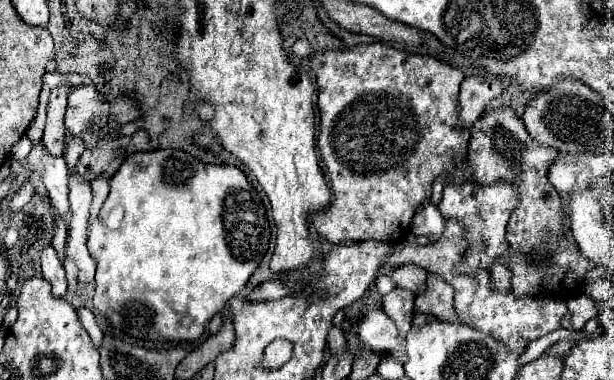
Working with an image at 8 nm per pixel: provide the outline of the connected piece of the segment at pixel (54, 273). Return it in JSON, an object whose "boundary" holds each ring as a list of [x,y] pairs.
{"boundary":[[[46,246],[42,250],[42,274],[52,284],[54,296],[62,298],[66,294],[66,276],[64,276],[64,266],[58,260],[58,254],[52,246]]]}

